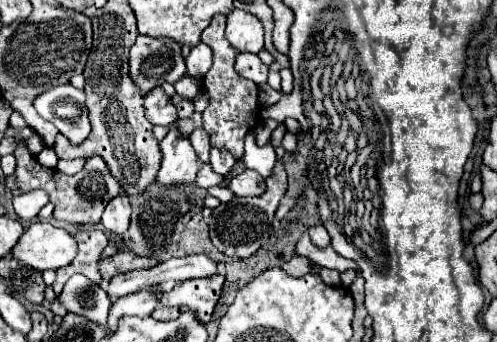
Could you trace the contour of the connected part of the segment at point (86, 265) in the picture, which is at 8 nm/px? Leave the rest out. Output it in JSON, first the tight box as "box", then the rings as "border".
{"box":[51,229,107,293],"border":[[[91,229],[91,231],[77,231],[73,237],[78,244],[77,257],[69,265],[55,271],[57,279],[51,285],[55,293],[61,293],[65,281],[75,273],[83,273],[91,283],[101,283],[103,281],[101,275],[99,275],[97,265],[99,265],[101,251],[107,247],[105,233],[97,231],[97,229]]]}

